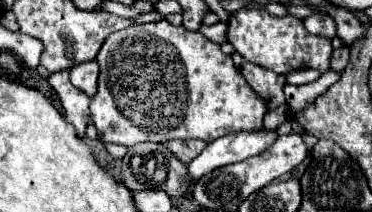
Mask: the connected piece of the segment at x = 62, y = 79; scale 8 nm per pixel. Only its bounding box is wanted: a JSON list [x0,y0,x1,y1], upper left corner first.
[47,70,91,138]

